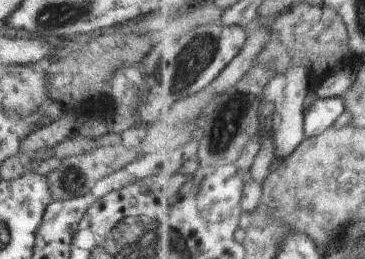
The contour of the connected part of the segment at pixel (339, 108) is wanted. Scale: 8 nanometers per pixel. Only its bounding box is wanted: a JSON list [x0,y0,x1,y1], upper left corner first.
[306,96,347,138]

